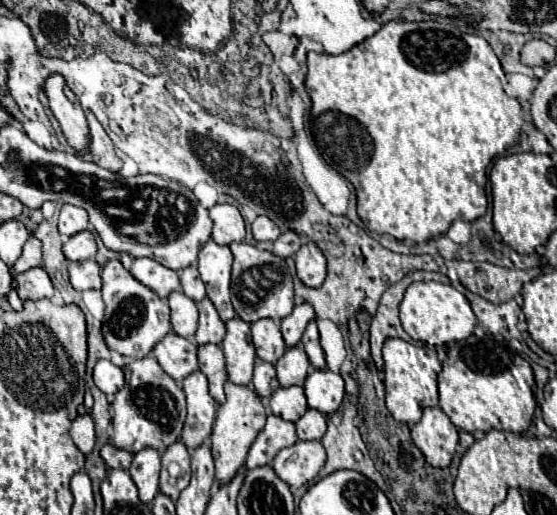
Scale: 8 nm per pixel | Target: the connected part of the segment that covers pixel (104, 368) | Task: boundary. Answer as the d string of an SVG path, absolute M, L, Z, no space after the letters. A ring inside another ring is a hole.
M100 359L96 363L92 377L94 377L96 387L104 391L106 395L114 395L124 387L124 371L108 359Z

